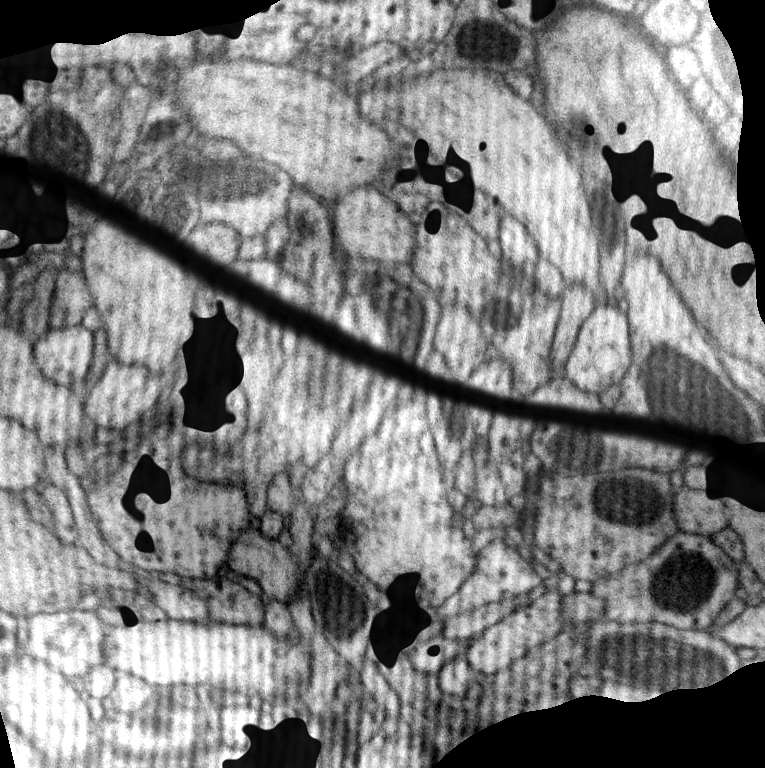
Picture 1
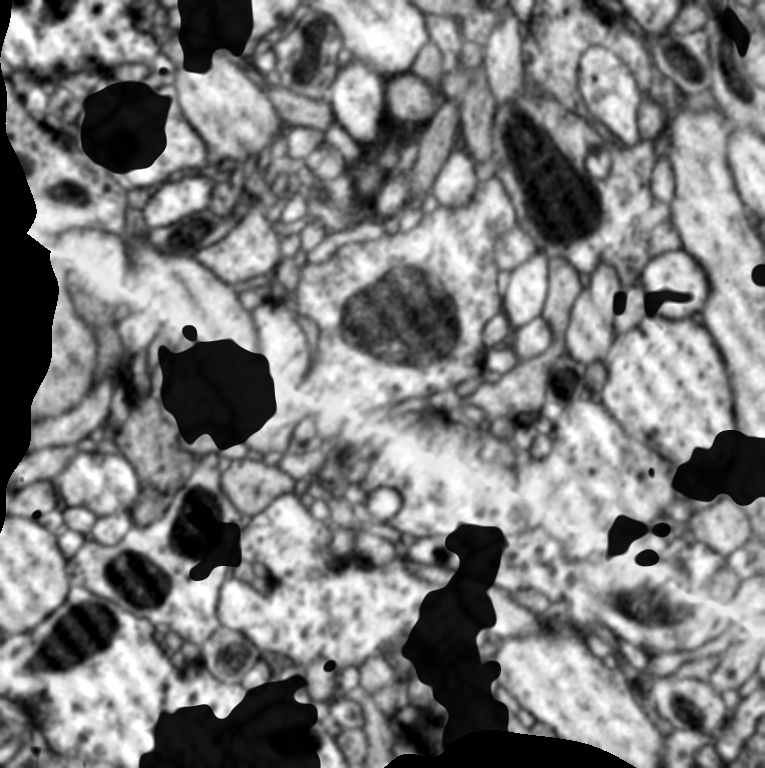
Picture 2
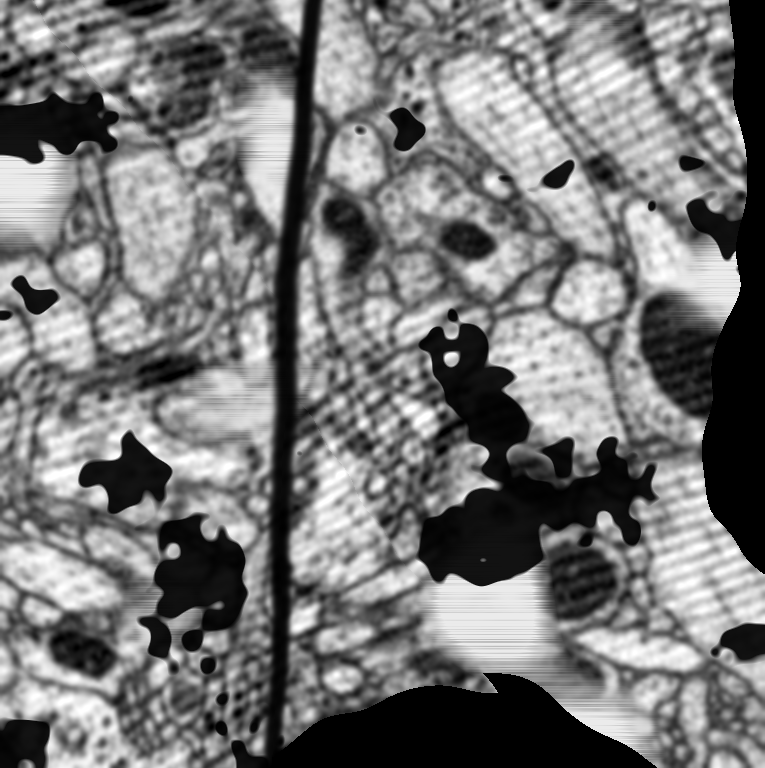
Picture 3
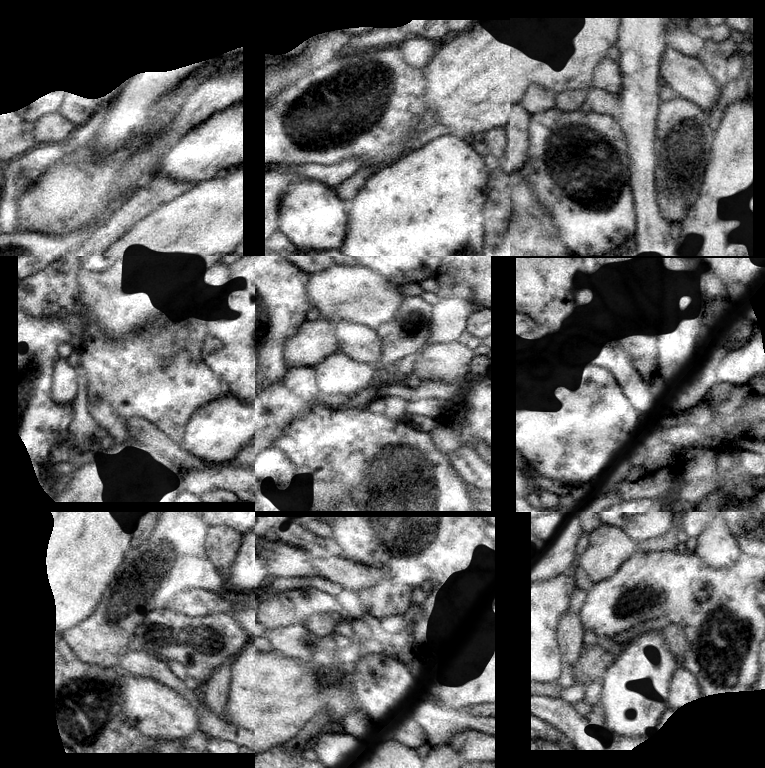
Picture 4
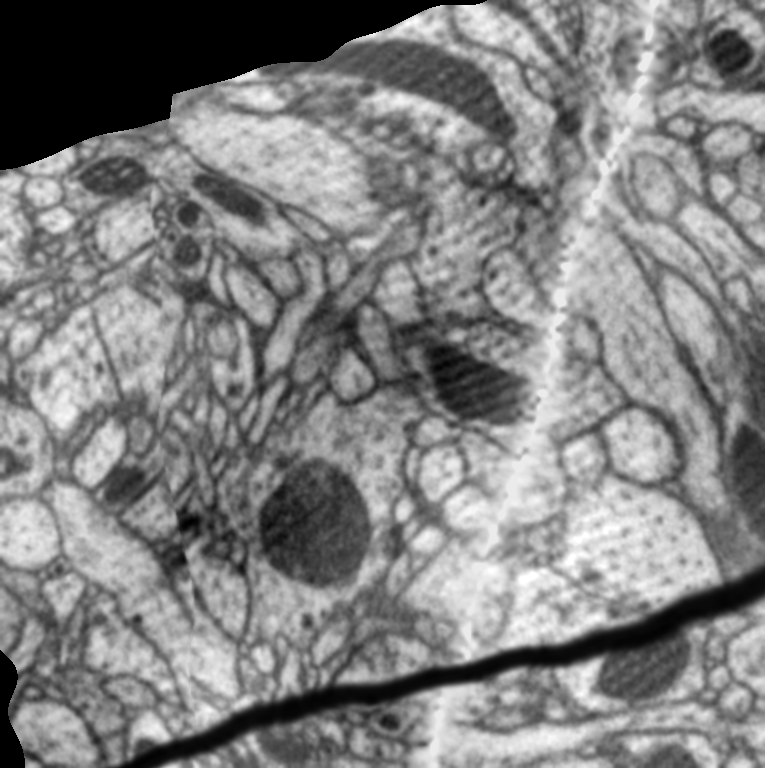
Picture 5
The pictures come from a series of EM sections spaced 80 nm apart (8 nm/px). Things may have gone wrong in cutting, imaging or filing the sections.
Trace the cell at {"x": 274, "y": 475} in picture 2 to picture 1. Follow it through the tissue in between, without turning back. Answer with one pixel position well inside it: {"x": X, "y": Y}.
{"x": 228, "y": 601}

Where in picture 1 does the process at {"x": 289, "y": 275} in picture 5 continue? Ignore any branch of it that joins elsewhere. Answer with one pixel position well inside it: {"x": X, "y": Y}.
{"x": 212, "y": 249}

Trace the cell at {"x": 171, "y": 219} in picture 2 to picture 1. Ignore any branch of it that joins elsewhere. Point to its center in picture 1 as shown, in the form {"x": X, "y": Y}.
{"x": 68, "y": 355}

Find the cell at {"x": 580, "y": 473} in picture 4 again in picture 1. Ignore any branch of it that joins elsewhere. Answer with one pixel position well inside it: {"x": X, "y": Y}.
{"x": 401, "y": 531}

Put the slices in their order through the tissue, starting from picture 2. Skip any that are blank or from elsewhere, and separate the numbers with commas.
2, 5, 4, 3, 1

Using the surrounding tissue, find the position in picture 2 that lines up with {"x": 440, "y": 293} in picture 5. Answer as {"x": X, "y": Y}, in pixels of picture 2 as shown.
{"x": 541, "y": 78}

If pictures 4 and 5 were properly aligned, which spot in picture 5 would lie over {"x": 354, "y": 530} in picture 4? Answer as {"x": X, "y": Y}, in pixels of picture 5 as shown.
{"x": 293, "y": 462}

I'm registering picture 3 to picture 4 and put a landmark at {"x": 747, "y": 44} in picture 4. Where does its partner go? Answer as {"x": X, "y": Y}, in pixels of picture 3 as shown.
{"x": 667, "y": 759}

